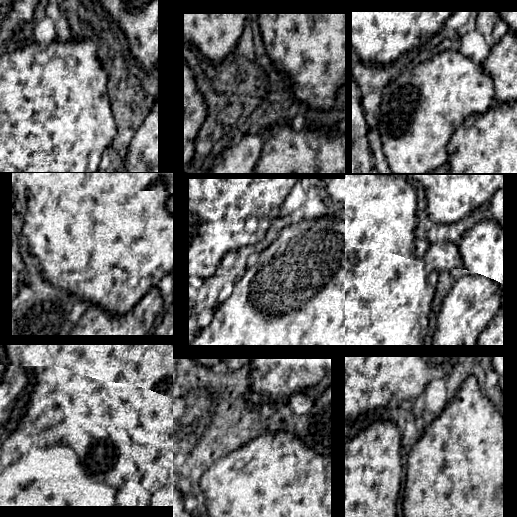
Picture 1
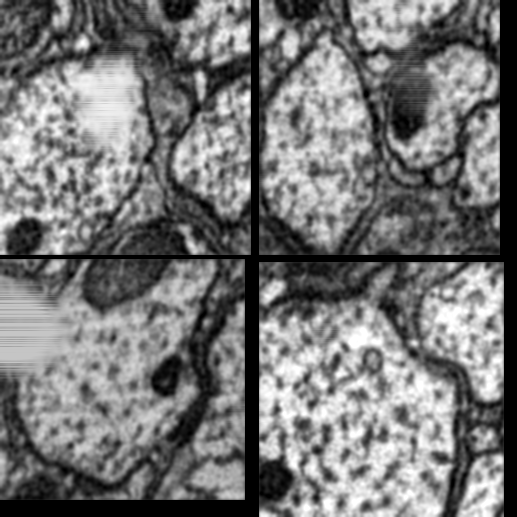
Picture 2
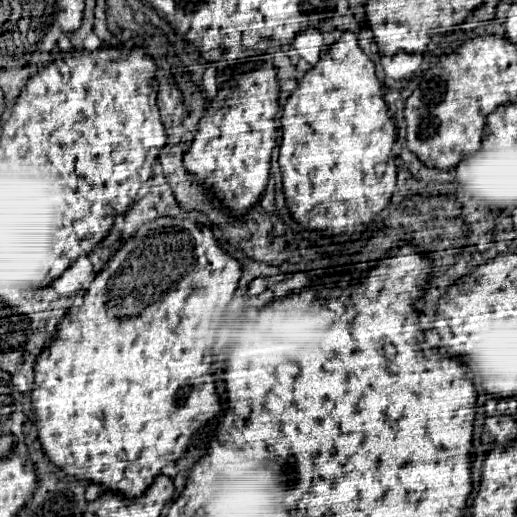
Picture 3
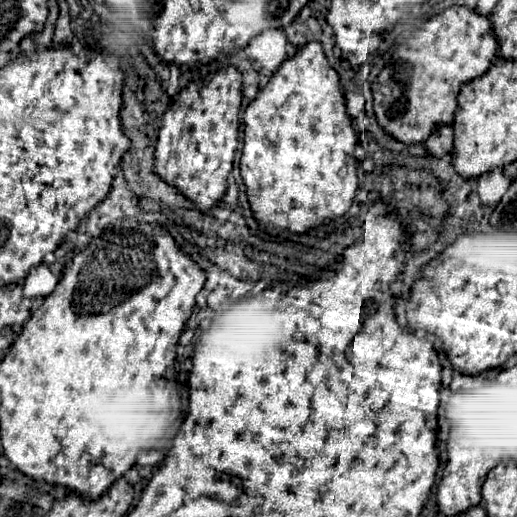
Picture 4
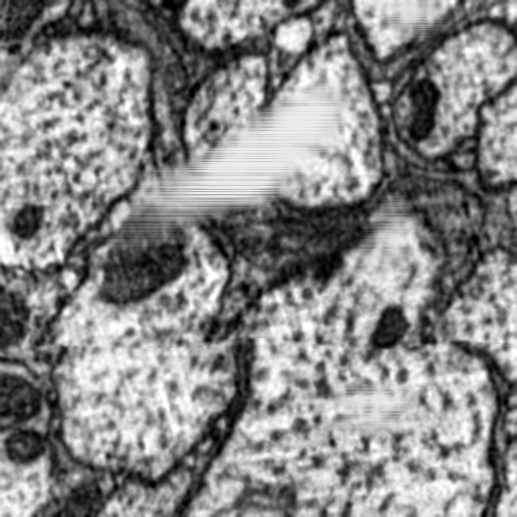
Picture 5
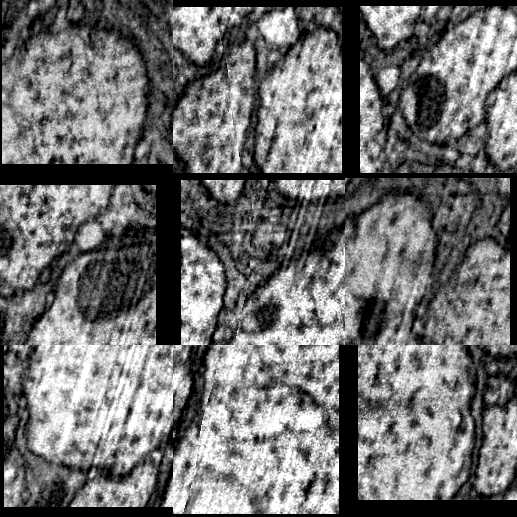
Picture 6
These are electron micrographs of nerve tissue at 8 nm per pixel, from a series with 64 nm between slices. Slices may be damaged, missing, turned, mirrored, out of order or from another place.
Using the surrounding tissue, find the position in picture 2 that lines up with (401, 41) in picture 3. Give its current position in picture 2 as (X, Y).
(383, 37)

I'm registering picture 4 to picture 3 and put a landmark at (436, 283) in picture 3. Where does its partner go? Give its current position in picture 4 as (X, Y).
(400, 263)

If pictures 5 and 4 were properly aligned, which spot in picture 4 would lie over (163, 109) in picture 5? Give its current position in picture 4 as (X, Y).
(139, 116)

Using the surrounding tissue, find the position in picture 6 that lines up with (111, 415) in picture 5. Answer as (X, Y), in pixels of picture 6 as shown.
(74, 417)

